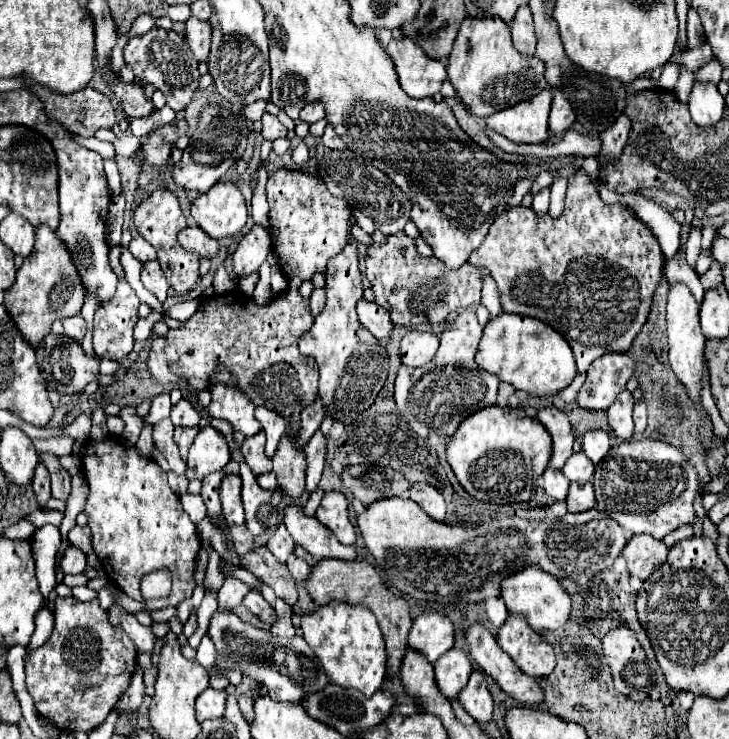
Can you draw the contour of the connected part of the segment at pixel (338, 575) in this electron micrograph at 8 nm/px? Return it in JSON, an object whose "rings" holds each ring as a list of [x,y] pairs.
{"rings":[[[323,559],[315,567],[311,567],[309,579],[307,579],[307,591],[313,597],[315,603],[327,605],[333,599],[347,601],[353,605],[369,607],[379,621],[385,645],[387,645],[387,675],[395,677],[399,673],[401,659],[407,649],[407,635],[411,629],[411,617],[409,617],[409,605],[405,599],[397,597],[385,587],[385,581],[375,571],[373,565],[367,561],[353,561],[353,563],[341,563],[341,559]]]}

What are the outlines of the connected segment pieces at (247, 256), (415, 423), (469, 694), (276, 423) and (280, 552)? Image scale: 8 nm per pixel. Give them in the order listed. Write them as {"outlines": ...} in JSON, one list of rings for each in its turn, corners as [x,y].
{"outlines":[[[[253,225],[251,231],[239,239],[239,247],[231,257],[235,275],[257,273],[269,253],[271,253],[269,227]]],[[[469,307],[459,317],[447,325],[441,333],[441,345],[433,361],[425,367],[401,365],[395,379],[395,403],[397,411],[413,415],[409,427],[437,431],[441,439],[453,437],[459,423],[483,407],[495,405],[499,379],[483,371],[475,363],[475,353],[483,335],[483,327],[477,323],[475,309]]],[[[473,671],[469,677],[469,683],[461,689],[459,693],[459,703],[463,705],[463,709],[479,723],[487,723],[493,715],[493,697],[487,689],[487,681],[485,681],[485,673],[481,671]]],[[[257,407],[255,409],[255,417],[259,419],[265,435],[267,435],[267,445],[265,445],[265,455],[273,457],[279,439],[285,435],[287,431],[287,419],[277,415],[277,411],[269,411],[267,407]]],[[[281,523],[281,525],[277,527],[277,531],[271,535],[271,539],[267,541],[267,547],[269,547],[269,551],[277,557],[277,561],[281,561],[281,563],[285,563],[287,557],[293,553],[295,543],[293,543],[293,537],[289,535],[289,531],[287,531],[287,527],[285,527],[283,523]]]]}

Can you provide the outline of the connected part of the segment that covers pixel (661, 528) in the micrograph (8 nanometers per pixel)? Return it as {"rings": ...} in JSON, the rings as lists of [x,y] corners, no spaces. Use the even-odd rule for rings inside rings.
{"rings":[[[639,439],[639,441],[621,441],[615,447],[609,449],[609,455],[601,459],[601,463],[595,465],[595,497],[597,497],[597,509],[605,511],[611,519],[615,519],[625,531],[629,533],[649,533],[655,539],[663,539],[673,529],[677,529],[681,523],[693,523],[693,499],[697,493],[707,493],[707,489],[701,487],[697,471],[687,461],[687,457],[681,453],[681,449],[673,447],[667,441],[661,439]]]}

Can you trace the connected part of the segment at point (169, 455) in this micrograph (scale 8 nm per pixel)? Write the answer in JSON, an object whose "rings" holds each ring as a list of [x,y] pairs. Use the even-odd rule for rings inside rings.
{"rings":[[[163,419],[161,423],[155,425],[153,443],[155,443],[155,447],[165,455],[165,459],[169,461],[171,471],[177,473],[177,475],[185,475],[187,465],[185,465],[185,461],[181,459],[179,447],[177,447],[177,443],[175,443],[175,439],[173,439],[173,423],[171,423],[171,419]]]}

